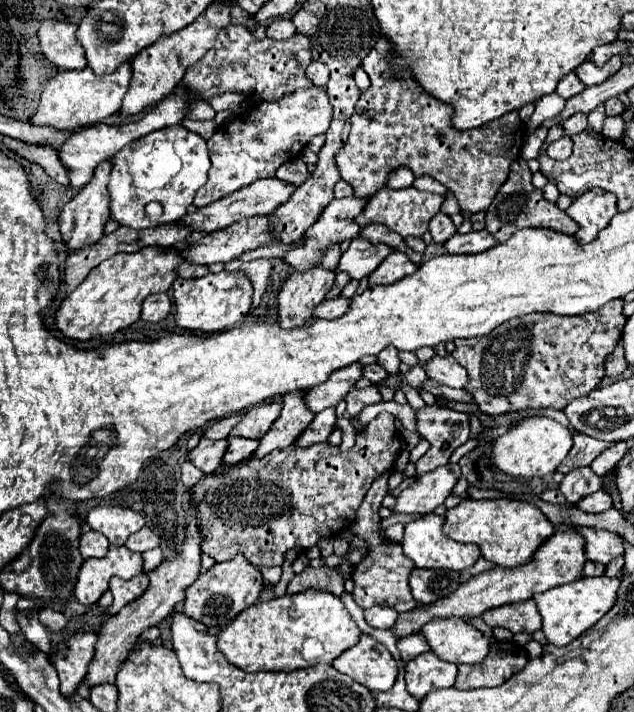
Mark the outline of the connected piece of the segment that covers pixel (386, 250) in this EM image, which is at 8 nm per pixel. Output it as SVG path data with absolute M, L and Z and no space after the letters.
M352 239L350 247L342 253L338 269L360 281L362 277L368 277L392 251L394 249L384 243L372 245L368 239Z

